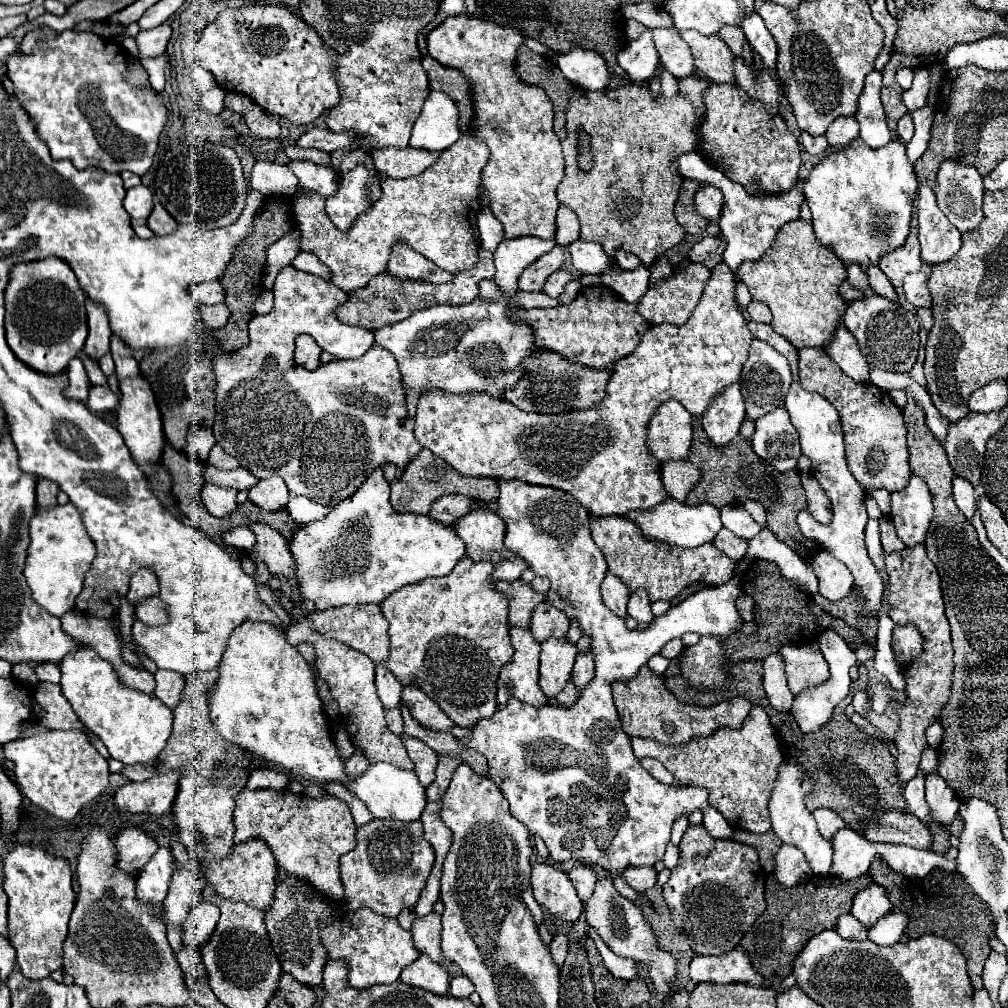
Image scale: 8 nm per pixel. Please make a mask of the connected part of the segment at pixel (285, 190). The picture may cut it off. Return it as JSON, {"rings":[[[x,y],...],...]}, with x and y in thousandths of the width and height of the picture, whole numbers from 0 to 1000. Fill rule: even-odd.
{"rings":[[[267,159],[253,161],[247,183],[251,188],[257,188],[261,192],[283,192],[283,194],[291,194],[297,185],[293,173],[285,165]]]}

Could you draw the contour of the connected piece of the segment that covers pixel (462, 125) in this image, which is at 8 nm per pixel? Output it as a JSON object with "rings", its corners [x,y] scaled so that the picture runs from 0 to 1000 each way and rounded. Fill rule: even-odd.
{"rings":[[[420,56],[420,67],[422,67],[424,75],[426,75],[428,89],[441,91],[451,101],[451,105],[455,109],[455,129],[461,131],[469,109],[467,109],[467,93],[463,89],[463,83],[461,83],[459,73],[455,73],[449,67],[438,65],[428,56]]]}

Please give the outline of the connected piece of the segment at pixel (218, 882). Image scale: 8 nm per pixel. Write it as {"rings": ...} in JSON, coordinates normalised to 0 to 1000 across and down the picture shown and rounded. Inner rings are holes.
{"rings":[[[247,833],[243,837],[233,837],[229,843],[229,849],[223,849],[221,853],[201,853],[201,861],[205,865],[205,875],[211,879],[211,883],[223,891],[223,893],[233,893],[233,895],[243,895],[249,897],[251,901],[257,901],[265,905],[269,901],[269,895],[273,893],[273,867],[275,867],[275,857],[271,851],[271,845],[267,839],[259,833]]]}

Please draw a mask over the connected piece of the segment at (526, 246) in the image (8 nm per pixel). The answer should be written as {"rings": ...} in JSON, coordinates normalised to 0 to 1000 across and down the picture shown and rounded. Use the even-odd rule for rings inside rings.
{"rings":[[[517,234],[499,238],[491,248],[491,280],[503,290],[513,288],[513,276],[527,260],[551,246],[551,238],[539,238],[531,234]]]}

